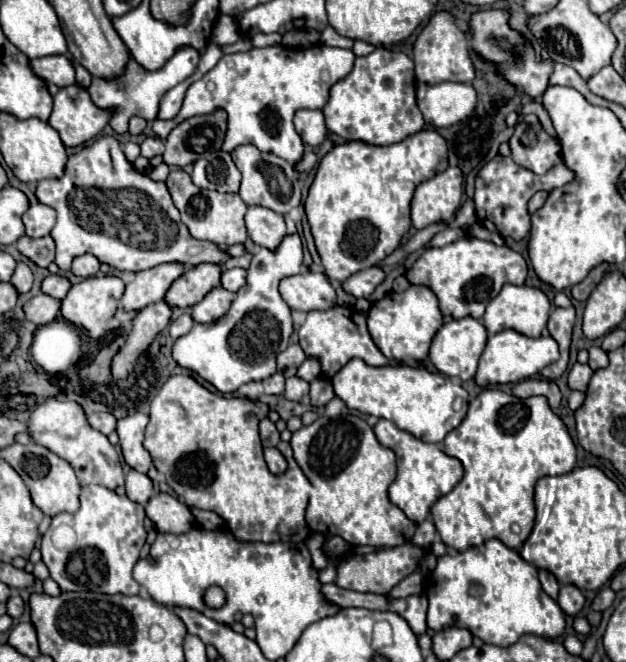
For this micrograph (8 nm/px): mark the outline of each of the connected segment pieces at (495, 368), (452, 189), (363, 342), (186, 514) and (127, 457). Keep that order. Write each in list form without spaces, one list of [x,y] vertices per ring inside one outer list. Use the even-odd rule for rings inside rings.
[[[504,329],[504,331],[488,337],[486,349],[478,363],[476,383],[482,387],[494,385],[494,383],[518,383],[522,379],[538,375],[546,365],[550,365],[554,361],[558,361],[558,343],[550,335],[532,339],[514,329]]]
[[[448,167],[446,171],[434,175],[432,179],[420,183],[411,201],[411,223],[416,229],[424,229],[432,223],[450,221],[462,199],[462,171],[458,167]]]
[[[332,307],[328,311],[312,311],[308,313],[304,325],[298,331],[300,335],[300,347],[304,349],[306,357],[320,361],[320,377],[332,379],[350,359],[360,357],[372,367],[384,367],[384,365],[402,365],[400,361],[386,359],[380,349],[374,345],[368,327],[366,327],[366,315],[356,313],[352,315],[350,307]]]
[[[168,493],[154,495],[146,505],[146,515],[154,521],[160,533],[188,533],[196,525],[190,507]]]
[[[136,413],[132,417],[124,417],[118,421],[118,437],[120,437],[120,447],[122,447],[122,457],[124,461],[140,471],[146,473],[152,465],[150,453],[144,449],[142,441],[144,441],[144,431],[148,425],[148,415],[144,413]]]

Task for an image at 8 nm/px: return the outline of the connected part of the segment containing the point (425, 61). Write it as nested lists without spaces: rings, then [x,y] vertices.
[[[436,13],[428,25],[420,31],[416,43],[414,43],[414,63],[416,63],[416,79],[420,83],[436,85],[444,81],[458,81],[458,83],[470,83],[474,77],[474,65],[470,59],[470,47],[468,47],[468,35],[454,23],[450,13]]]

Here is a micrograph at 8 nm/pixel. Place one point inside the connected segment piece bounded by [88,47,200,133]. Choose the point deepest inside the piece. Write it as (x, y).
(138, 92)

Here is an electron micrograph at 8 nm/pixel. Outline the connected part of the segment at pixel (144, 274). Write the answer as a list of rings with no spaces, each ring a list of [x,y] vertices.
[[[164,263],[164,265],[156,265],[152,269],[146,269],[146,271],[138,271],[134,281],[130,281],[126,285],[120,305],[126,311],[138,311],[156,301],[162,301],[166,297],[166,291],[170,289],[170,285],[182,273],[184,273],[184,265],[180,265],[180,263]]]

